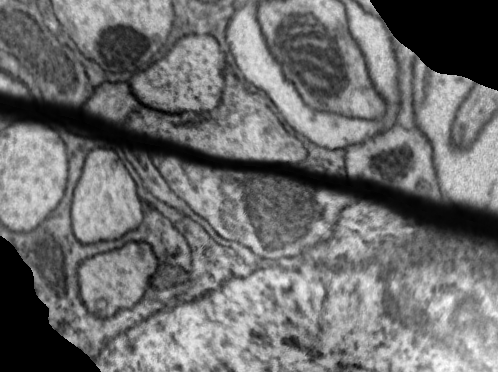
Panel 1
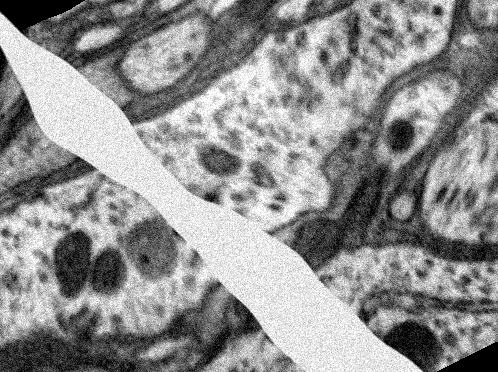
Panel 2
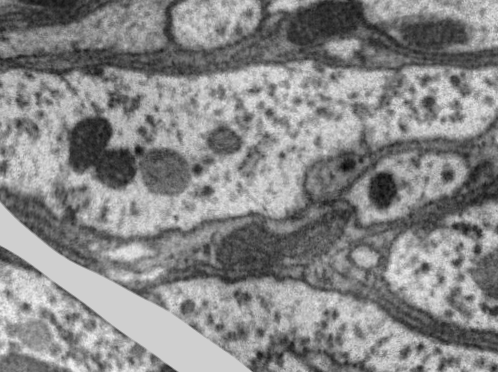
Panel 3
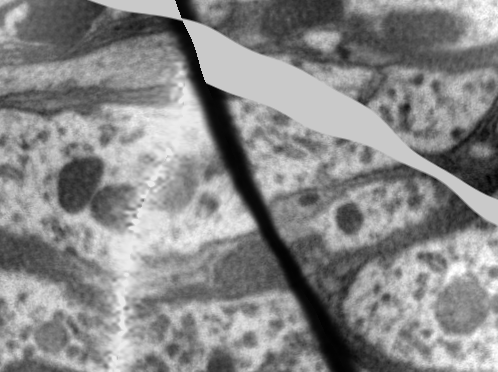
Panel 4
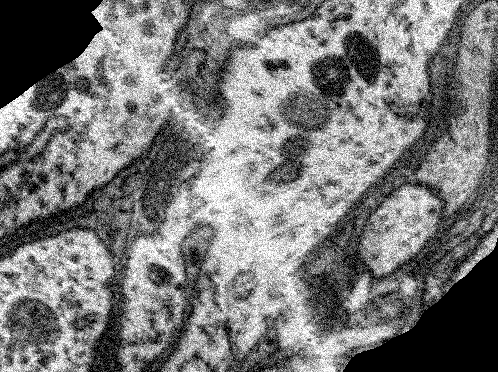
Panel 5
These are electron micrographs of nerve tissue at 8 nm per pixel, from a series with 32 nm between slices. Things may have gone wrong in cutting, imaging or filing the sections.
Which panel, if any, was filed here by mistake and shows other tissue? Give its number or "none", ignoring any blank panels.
1

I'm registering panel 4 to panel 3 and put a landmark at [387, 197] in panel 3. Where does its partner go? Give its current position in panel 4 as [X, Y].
[355, 225]

